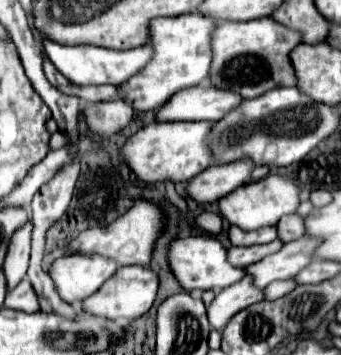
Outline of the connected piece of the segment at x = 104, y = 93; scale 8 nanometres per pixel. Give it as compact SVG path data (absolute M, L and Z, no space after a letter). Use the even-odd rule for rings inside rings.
M43 52L43 70L45 70L45 78L49 78L51 86L57 86L57 90L61 90L63 94L79 96L83 102L103 102L103 100L117 98L117 86L73 86L69 80L65 82L65 78L61 78L61 74L57 74L55 66L51 64L51 60L47 58L45 52Z

